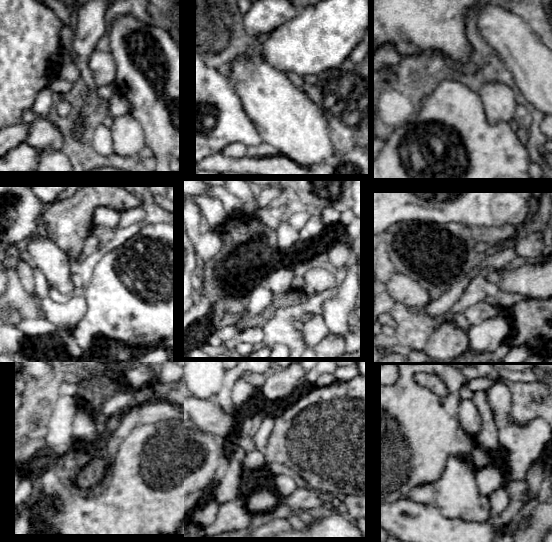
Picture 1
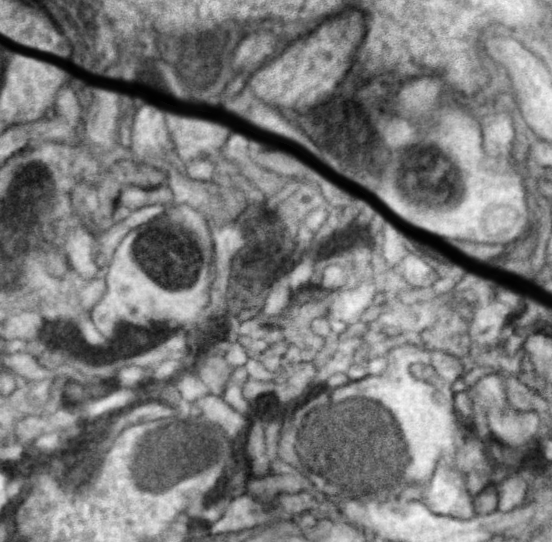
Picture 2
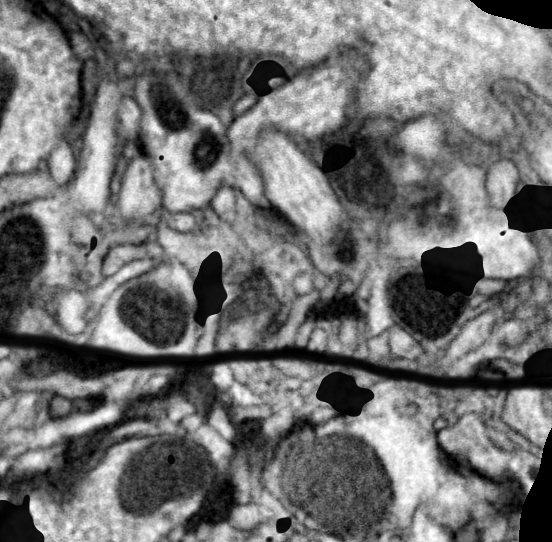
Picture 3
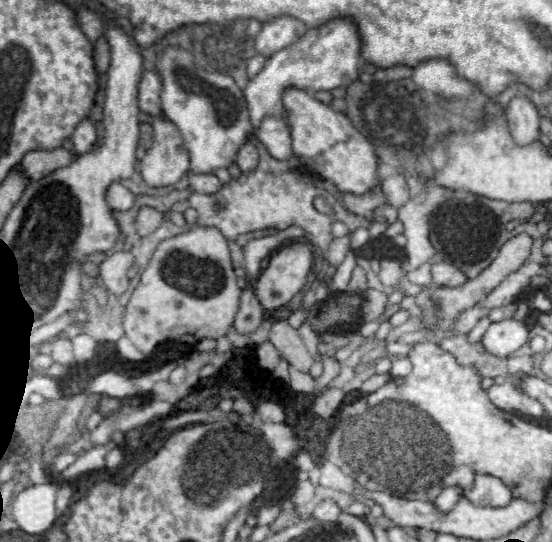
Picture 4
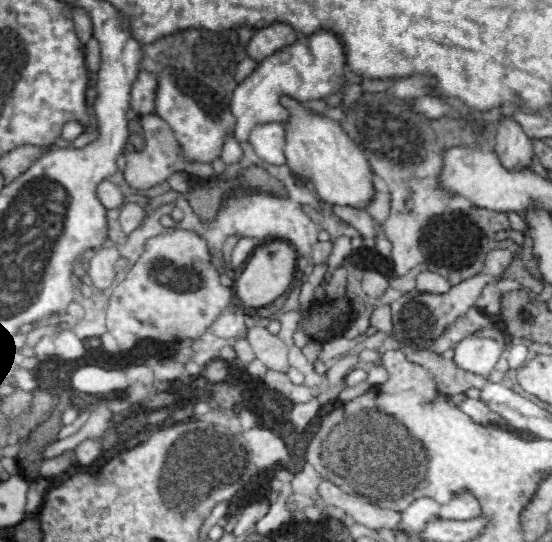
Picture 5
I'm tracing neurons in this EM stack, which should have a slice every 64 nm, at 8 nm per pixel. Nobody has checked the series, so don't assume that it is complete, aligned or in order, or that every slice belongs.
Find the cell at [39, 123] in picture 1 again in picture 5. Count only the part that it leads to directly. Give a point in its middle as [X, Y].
[14, 164]

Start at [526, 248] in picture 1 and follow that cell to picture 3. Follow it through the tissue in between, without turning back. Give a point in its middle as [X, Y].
[474, 335]

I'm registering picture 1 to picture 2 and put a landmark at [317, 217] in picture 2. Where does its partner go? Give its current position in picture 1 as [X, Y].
[296, 223]

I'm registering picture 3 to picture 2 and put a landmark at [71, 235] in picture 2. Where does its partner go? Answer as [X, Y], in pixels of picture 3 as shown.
[58, 293]

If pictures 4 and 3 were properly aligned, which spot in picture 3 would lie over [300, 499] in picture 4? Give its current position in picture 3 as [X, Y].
[238, 525]

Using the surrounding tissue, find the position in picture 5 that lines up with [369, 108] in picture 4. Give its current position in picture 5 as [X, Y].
[358, 113]

